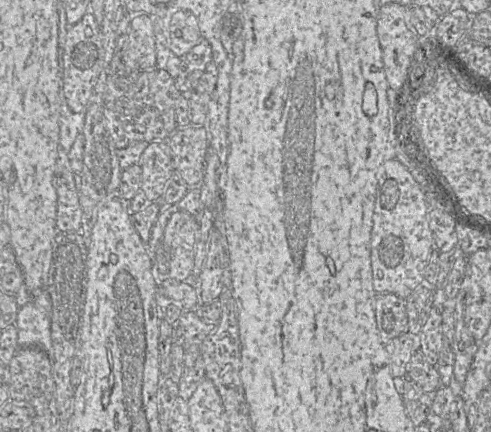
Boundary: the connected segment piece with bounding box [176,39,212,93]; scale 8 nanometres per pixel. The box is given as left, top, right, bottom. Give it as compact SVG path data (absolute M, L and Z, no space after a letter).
M202 39L186 55L179 58L178 76L176 77L177 89L181 93L191 90L211 61L211 47L205 39Z

